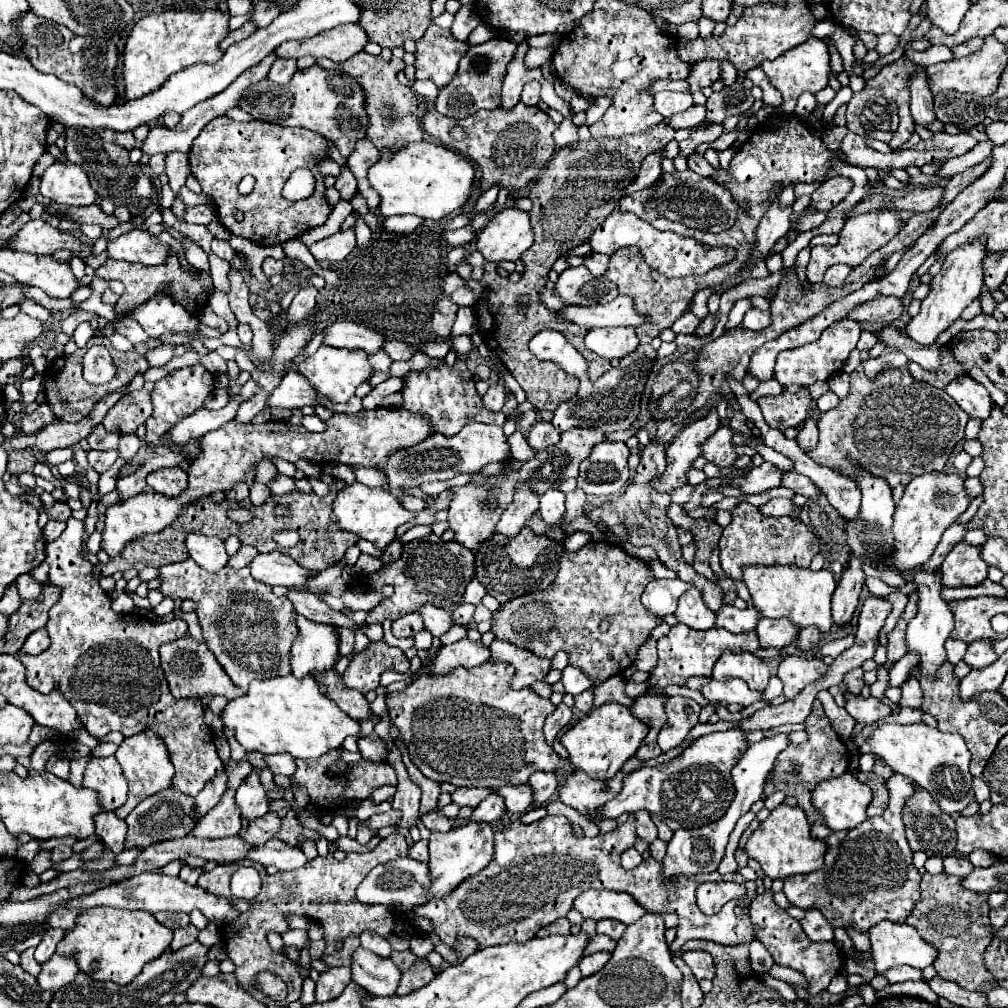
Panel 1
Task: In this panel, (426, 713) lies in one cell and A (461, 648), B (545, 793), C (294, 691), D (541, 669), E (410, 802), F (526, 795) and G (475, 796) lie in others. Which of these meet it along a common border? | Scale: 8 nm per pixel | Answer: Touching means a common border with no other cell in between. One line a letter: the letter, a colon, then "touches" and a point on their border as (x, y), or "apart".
A: touches (454, 668)
B: touches (542, 770)
C: apart
D: touches (513, 675)
E: touches (397, 728)
F: touches (513, 785)
G: touches (474, 786)

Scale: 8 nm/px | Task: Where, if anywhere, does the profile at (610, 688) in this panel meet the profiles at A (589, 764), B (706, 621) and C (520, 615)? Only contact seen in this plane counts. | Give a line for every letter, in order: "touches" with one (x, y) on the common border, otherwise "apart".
A: touches (613, 701)
B: apart
C: touches (608, 678)

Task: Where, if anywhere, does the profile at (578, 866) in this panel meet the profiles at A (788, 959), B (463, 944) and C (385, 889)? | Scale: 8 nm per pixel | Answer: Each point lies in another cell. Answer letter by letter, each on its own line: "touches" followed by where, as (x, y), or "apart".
A: touches (751, 919)
B: touches (466, 936)
C: touches (420, 905)

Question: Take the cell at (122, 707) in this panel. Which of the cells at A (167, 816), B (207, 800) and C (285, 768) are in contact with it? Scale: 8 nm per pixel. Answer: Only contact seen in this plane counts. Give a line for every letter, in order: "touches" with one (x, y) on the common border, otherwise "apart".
A: touches (182, 792)
B: touches (207, 781)
C: apart

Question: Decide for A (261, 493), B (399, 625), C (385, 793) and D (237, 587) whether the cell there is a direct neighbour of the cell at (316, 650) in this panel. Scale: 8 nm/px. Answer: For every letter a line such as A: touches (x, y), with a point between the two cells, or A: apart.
A: apart
B: apart
C: apart
D: touches (292, 643)

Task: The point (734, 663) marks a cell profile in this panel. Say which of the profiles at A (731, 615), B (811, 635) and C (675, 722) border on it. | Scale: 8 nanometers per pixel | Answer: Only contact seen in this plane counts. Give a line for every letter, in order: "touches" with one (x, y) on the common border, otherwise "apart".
A: apart
B: apart
C: apart

